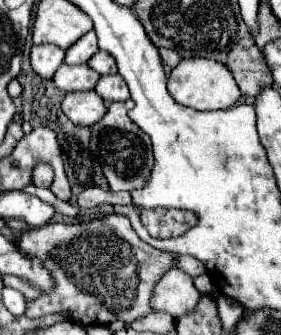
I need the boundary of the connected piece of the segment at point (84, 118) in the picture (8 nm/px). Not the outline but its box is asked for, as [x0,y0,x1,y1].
[61,91,107,127]

